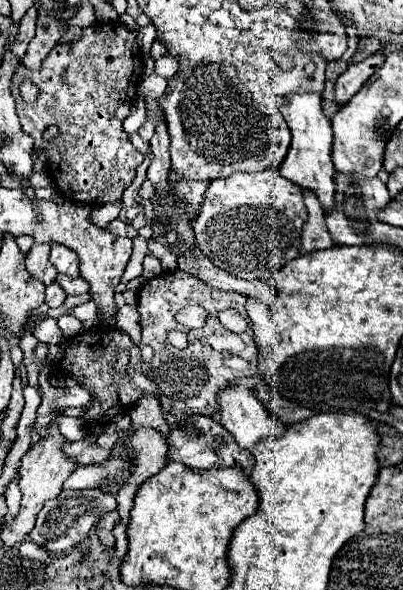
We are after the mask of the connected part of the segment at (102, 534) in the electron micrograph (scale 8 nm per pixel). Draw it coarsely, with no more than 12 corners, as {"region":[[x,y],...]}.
{"region":[[117,511],[105,513],[97,525],[97,537],[103,545],[113,547],[113,527]]}

